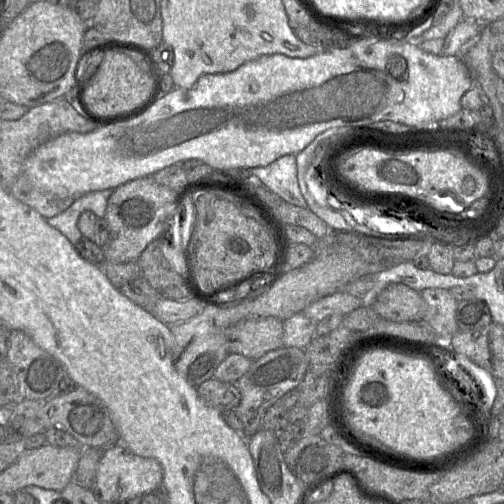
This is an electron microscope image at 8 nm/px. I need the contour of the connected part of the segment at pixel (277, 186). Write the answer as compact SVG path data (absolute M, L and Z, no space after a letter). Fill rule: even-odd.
M295 154L284 155L264 167L251 168L251 173L283 201L307 208L297 180Z

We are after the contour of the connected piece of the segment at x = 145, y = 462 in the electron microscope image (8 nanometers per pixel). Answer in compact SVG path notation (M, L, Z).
M122 444L105 448L98 463L93 489L101 502L122 503L138 495L151 493L162 487L163 468L159 461L132 453Z

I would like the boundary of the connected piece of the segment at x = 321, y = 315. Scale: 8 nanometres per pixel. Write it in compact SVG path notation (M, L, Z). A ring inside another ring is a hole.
M336 291L313 302L303 310L303 313L313 322L320 322L332 314L345 316L359 307L361 307L361 298L344 291Z

